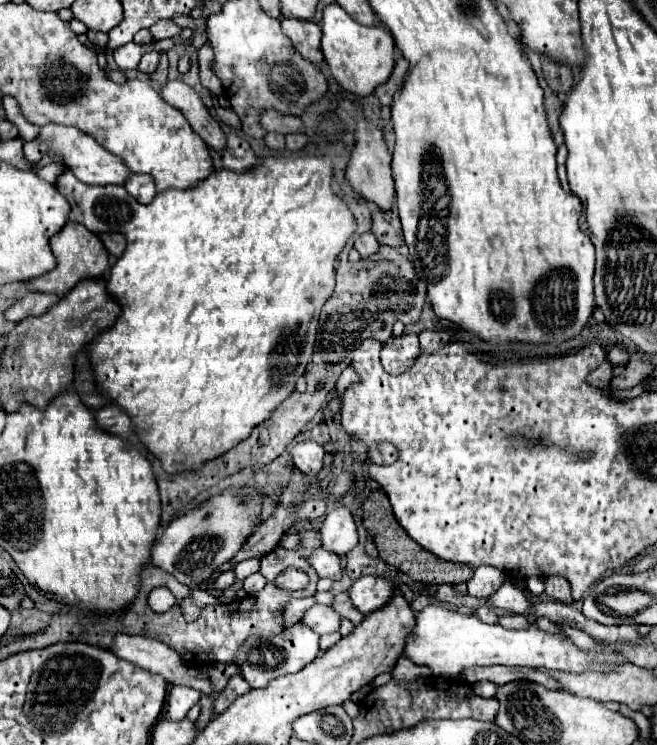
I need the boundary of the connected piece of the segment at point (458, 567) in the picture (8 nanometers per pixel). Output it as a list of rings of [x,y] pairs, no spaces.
[[[376,490],[376,492],[370,492],[368,498],[364,500],[362,504],[362,524],[364,528],[368,530],[368,534],[372,536],[376,548],[378,548],[378,556],[398,568],[400,572],[408,574],[412,580],[420,580],[420,582],[426,582],[426,584],[460,584],[460,582],[468,582],[470,576],[472,576],[472,568],[466,566],[466,564],[454,564],[454,562],[448,562],[448,560],[442,560],[438,558],[436,554],[424,550],[422,546],[418,546],[408,534],[406,530],[398,524],[394,512],[392,512],[392,506],[390,506],[390,500],[388,496],[382,492],[382,490]]]

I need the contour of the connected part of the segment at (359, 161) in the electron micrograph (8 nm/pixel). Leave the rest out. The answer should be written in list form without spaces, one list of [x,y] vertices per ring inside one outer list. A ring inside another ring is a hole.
[[[360,120],[358,130],[356,130],[356,146],[352,150],[350,164],[346,168],[346,180],[358,196],[362,196],[368,202],[374,202],[382,212],[392,210],[394,194],[396,194],[392,172],[390,172],[390,158],[392,158],[392,154],[388,152],[382,130],[378,130],[374,124],[370,124],[366,120]]]

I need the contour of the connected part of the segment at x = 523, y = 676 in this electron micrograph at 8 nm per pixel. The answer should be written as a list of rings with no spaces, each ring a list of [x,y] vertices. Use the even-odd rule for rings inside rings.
[[[490,666],[490,668],[466,668],[462,672],[462,678],[468,682],[476,682],[476,680],[490,680],[498,686],[514,682],[514,680],[528,680],[528,682],[536,682],[542,684],[548,690],[562,690],[562,686],[558,684],[558,680],[550,674],[538,672],[538,670],[530,670],[530,668],[506,668],[506,666]]]

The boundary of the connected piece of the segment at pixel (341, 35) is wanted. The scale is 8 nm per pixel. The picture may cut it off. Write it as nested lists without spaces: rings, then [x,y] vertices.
[[[330,4],[322,14],[322,52],[336,82],[360,98],[370,96],[376,86],[384,84],[396,62],[396,46],[390,32],[384,26],[368,28],[354,22],[338,4]]]

